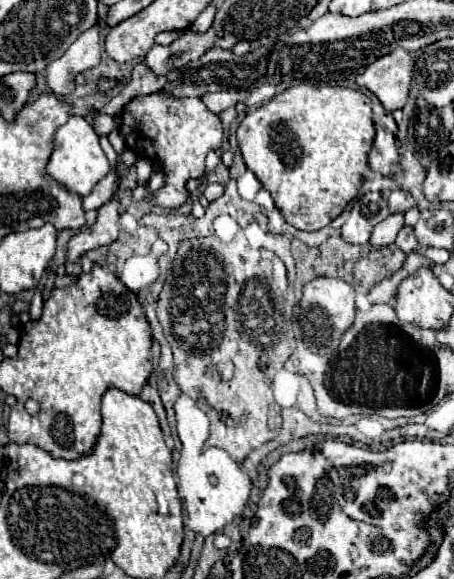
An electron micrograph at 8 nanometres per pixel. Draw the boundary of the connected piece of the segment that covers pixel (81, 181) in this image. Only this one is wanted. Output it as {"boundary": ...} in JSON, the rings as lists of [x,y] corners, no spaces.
{"boundary":[[[70,116],[68,122],[56,130],[54,152],[50,156],[46,170],[54,180],[58,180],[62,186],[80,196],[90,194],[94,184],[98,184],[110,172],[108,158],[100,148],[100,138],[82,116]]]}

